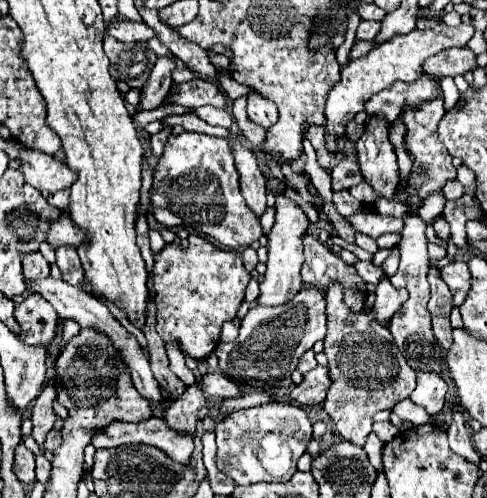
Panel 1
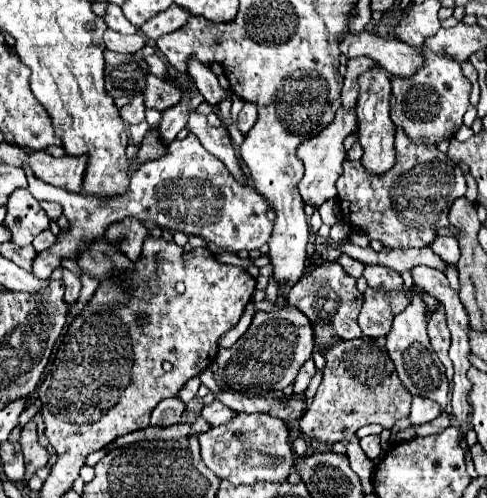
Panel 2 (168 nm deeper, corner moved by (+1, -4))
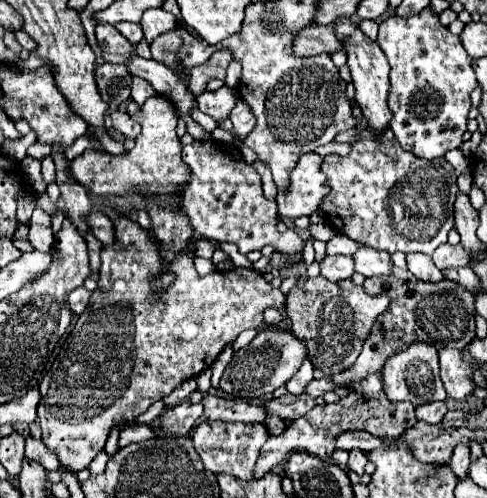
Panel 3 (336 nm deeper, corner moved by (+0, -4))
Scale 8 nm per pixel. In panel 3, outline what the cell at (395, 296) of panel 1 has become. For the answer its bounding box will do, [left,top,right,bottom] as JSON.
[355,247,393,277]

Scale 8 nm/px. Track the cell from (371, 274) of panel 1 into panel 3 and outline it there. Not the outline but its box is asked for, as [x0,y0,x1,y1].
[321,255,355,281]

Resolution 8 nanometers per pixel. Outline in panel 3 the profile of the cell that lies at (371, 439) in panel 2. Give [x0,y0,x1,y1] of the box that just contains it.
[349,449,367,475]

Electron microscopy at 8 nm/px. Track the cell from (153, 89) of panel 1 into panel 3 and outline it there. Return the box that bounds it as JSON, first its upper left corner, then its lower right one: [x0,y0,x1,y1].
[111,111,141,137]

